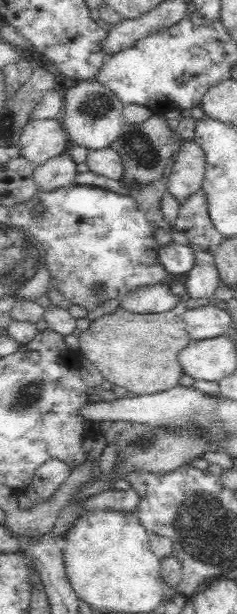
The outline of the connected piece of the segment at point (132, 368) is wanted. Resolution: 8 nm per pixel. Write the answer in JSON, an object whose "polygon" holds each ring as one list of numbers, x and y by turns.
{"polygon":[[183,298,178,306,163,313,138,314,120,306,114,312,97,317,85,331,77,332,78,349,83,353,85,359,91,361,94,368,101,373,106,381,111,382,112,385,125,387,128,392,133,392,136,395,153,395,171,389,179,385,179,380,184,375,178,362,178,353,191,341,183,319,185,310,187,307]]}

